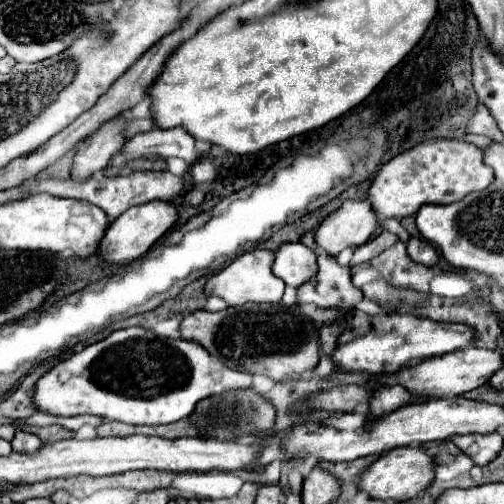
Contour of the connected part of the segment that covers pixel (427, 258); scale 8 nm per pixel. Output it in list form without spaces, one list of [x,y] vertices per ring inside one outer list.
[[[410,237],[410,241],[408,241],[408,255],[412,257],[412,261],[416,261],[420,265],[426,265],[426,267],[438,265],[438,251],[428,241]]]

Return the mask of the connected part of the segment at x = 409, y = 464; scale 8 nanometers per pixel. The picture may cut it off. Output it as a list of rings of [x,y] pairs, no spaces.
[[[408,445],[392,449],[384,455],[380,455],[378,461],[374,461],[362,475],[360,475],[360,489],[366,491],[372,499],[396,499],[396,501],[408,501],[414,499],[420,491],[430,487],[430,483],[436,477],[436,461],[432,455],[426,453],[420,445]]]

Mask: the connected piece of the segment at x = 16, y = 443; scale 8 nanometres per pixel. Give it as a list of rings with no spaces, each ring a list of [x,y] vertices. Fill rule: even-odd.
[[[18,429],[16,435],[14,435],[14,439],[12,439],[12,449],[20,451],[20,453],[26,453],[26,455],[36,453],[38,449],[42,449],[42,445],[44,443],[36,435],[32,435],[28,431],[22,431],[22,429]]]

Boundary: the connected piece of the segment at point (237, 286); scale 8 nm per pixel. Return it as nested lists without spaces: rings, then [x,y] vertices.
[[[256,249],[250,253],[244,253],[236,257],[226,269],[220,273],[212,275],[204,287],[206,293],[210,295],[220,295],[228,305],[244,305],[248,301],[254,303],[278,303],[284,293],[284,281],[278,279],[272,273],[272,263],[274,263],[274,251],[268,249]]]

